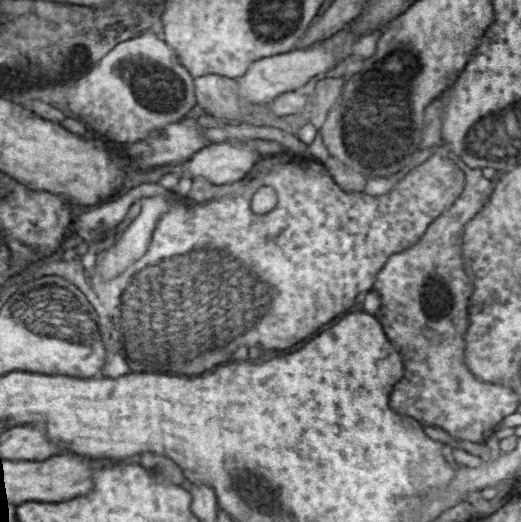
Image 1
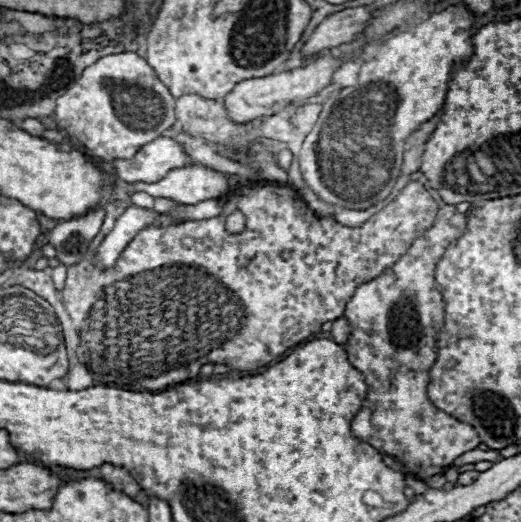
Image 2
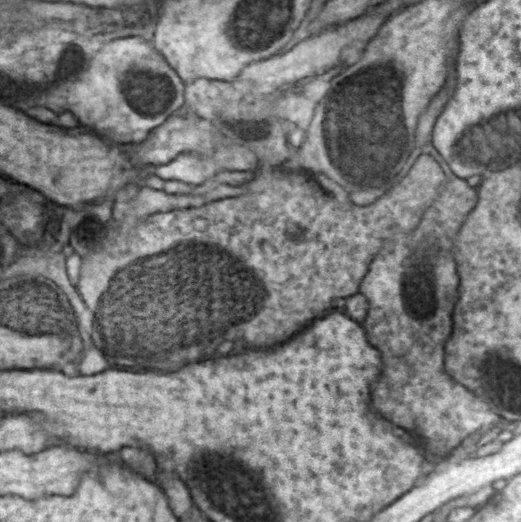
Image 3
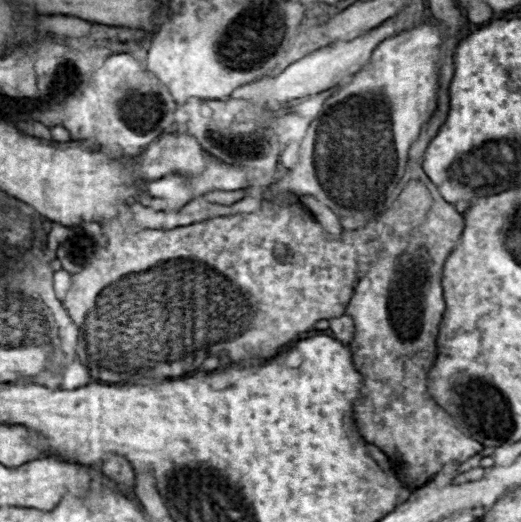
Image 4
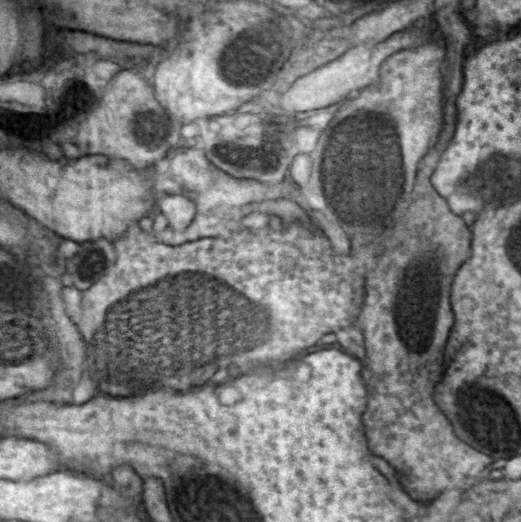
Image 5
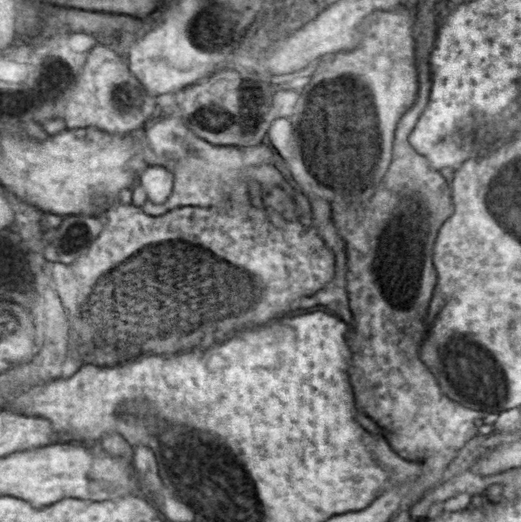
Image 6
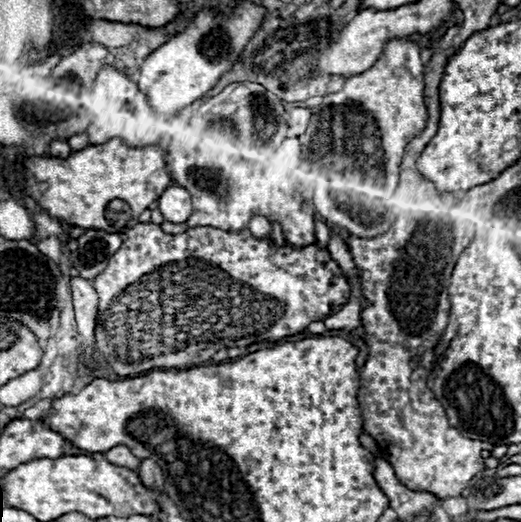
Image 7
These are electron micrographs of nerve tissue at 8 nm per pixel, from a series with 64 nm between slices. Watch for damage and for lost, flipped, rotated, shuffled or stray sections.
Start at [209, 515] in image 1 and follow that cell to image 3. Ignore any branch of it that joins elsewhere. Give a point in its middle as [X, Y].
[175, 490]

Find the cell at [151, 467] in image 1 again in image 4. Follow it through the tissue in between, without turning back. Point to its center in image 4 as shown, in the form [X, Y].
[121, 472]

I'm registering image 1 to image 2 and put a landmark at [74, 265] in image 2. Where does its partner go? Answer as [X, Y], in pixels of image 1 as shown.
[103, 252]

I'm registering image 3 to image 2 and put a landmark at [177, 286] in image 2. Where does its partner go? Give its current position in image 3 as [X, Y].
[191, 268]

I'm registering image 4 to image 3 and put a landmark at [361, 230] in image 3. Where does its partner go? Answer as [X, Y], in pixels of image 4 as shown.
[348, 253]

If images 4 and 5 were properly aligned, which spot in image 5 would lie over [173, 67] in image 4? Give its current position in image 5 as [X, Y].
[181, 82]

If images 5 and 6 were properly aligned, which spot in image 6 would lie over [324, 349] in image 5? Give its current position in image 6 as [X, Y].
[309, 313]

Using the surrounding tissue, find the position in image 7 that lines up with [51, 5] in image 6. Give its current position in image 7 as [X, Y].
[64, 13]

